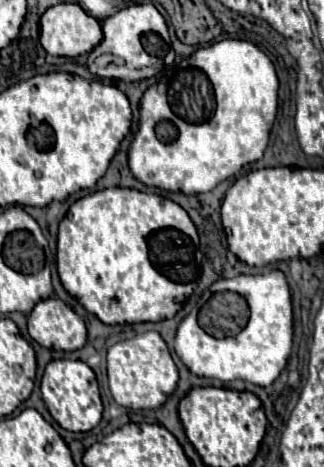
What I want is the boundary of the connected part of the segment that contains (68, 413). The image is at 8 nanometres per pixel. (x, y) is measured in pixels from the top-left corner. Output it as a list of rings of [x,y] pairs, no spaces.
[[[72,359],[50,361],[46,365],[40,391],[52,419],[66,431],[90,431],[102,419],[102,401],[98,393],[96,375],[82,361],[72,361]]]

